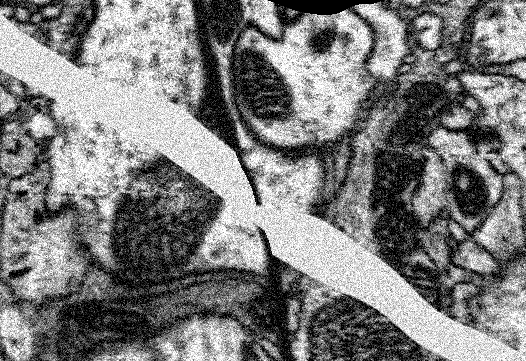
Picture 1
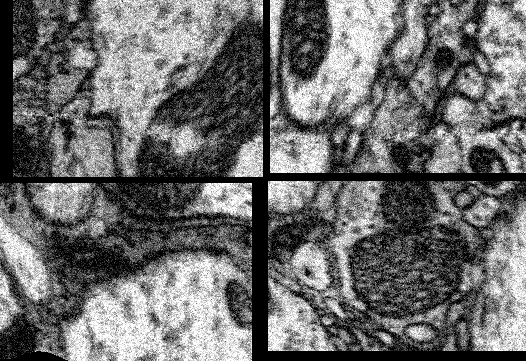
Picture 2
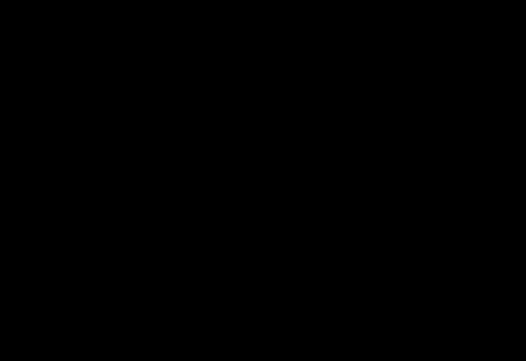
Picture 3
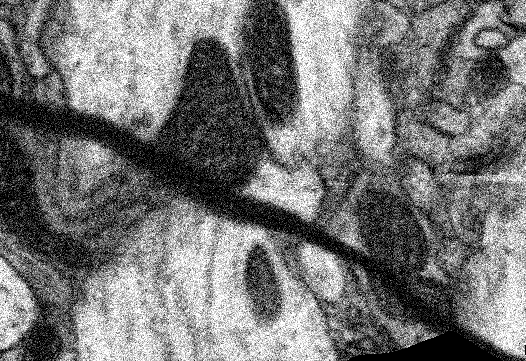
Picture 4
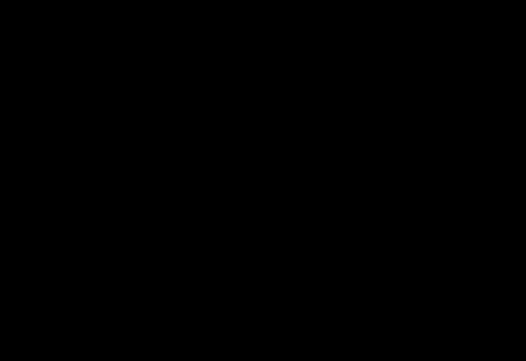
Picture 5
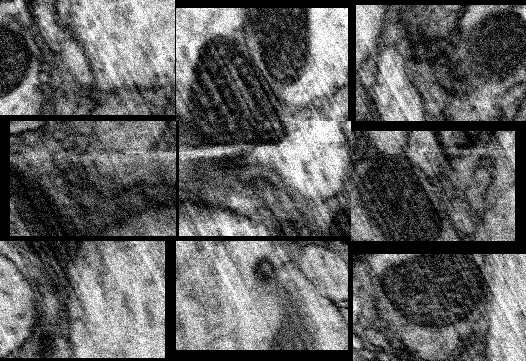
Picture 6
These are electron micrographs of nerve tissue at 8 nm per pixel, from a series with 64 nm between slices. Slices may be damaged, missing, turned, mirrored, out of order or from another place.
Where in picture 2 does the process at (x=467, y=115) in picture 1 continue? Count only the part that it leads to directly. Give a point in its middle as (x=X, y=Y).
(x=470, y=83)

